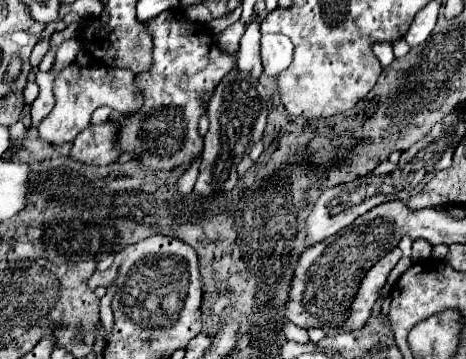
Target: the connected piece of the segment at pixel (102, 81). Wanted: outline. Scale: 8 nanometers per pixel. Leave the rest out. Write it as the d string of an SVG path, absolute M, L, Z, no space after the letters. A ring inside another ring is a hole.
M77 62L69 64L55 76L53 94L55 108L39 126L39 136L51 144L73 142L77 132L89 126L91 114L99 106L111 106L117 112L117 116L131 116L143 108L143 96L135 84L135 74L129 70L107 66L79 66Z

